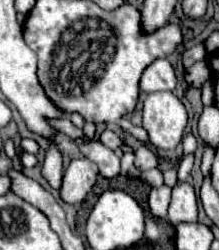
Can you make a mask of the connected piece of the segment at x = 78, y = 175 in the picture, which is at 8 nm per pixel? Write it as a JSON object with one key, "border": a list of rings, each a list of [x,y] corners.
{"border":[[[86,157],[82,159],[74,159],[62,179],[62,187],[60,187],[60,195],[66,203],[72,205],[80,205],[84,201],[84,197],[88,195],[88,191],[94,187],[98,177],[98,165]]]}

